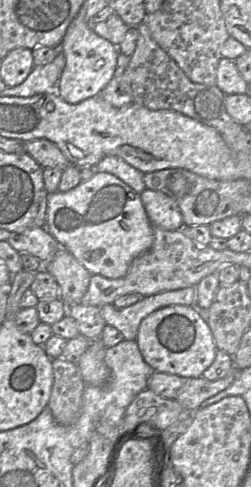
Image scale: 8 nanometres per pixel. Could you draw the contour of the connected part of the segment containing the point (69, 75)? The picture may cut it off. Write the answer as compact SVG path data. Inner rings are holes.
M75 17L69 24L59 52L65 57L65 67L56 86L60 97L69 104L77 104L96 95L106 87L115 75L119 55L118 47L96 34L89 20Z

